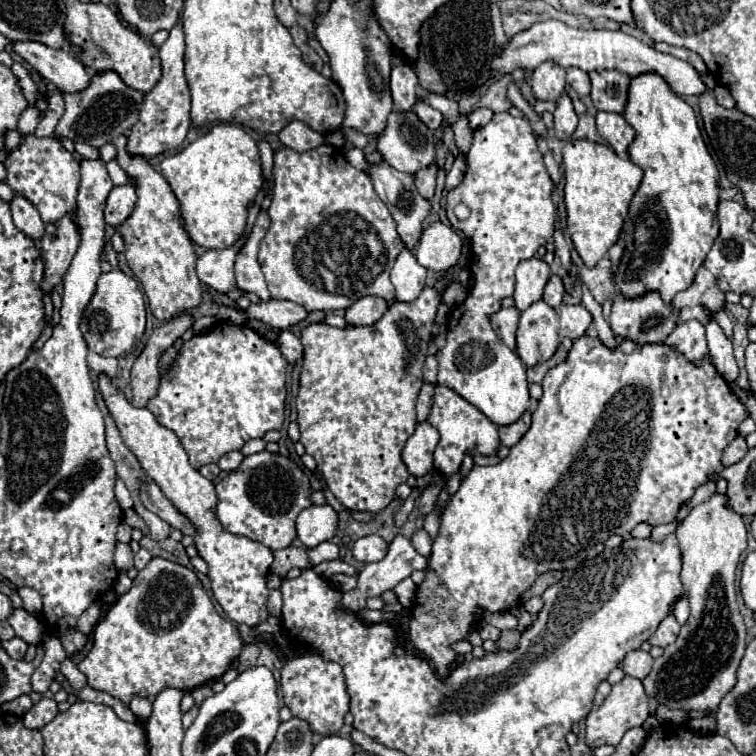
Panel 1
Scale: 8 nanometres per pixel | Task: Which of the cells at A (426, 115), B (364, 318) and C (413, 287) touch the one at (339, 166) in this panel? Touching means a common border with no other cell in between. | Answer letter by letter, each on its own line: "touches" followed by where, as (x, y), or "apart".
A: apart
B: touches (366, 296)
C: touches (390, 273)

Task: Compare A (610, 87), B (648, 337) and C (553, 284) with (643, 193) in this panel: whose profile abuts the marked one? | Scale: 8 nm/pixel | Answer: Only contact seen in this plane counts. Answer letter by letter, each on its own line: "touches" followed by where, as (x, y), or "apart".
A: touches (628, 95)
B: touches (645, 294)
C: apart

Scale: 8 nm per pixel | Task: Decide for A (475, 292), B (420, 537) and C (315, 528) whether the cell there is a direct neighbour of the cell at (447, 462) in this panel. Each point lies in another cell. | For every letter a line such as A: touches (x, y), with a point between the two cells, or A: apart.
A: touches (469, 402)
B: apart
C: apart

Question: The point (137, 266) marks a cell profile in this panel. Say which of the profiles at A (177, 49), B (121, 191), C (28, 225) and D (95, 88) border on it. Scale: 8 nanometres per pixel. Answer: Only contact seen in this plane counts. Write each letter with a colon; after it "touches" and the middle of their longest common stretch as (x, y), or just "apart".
A: touches (134, 154)
B: touches (134, 205)
C: apart
D: touches (116, 136)

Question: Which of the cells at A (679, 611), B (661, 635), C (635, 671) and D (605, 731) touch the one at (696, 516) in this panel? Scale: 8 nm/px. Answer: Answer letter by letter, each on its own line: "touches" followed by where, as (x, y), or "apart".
A: touches (689, 610)
B: touches (676, 638)
C: touches (650, 670)
D: touches (644, 689)

